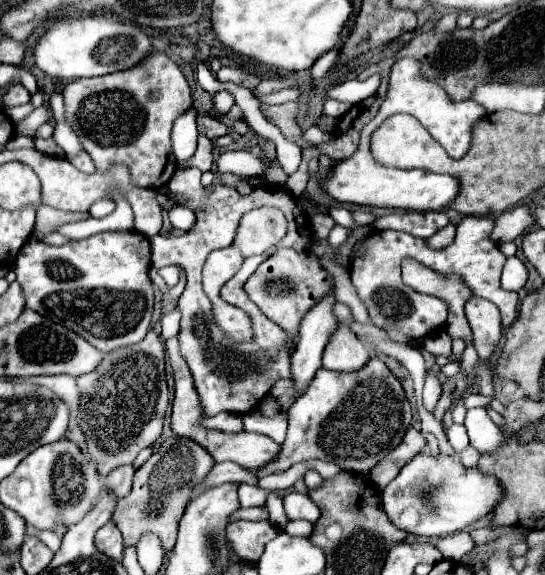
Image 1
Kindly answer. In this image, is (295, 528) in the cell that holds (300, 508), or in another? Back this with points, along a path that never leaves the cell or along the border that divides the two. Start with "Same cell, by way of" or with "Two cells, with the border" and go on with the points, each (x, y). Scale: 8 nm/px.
Two cells, with the border (289, 521), (303, 520), (311, 522), (314, 525)

